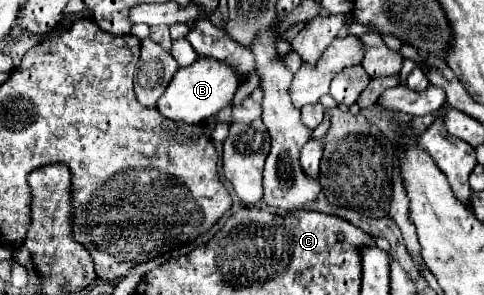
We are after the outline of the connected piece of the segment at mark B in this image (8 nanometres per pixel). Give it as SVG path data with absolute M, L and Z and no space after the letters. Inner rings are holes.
M196 58L190 66L178 68L174 74L170 86L158 100L158 110L162 116L178 122L188 122L188 124L198 124L200 120L206 120L214 114L218 114L222 108L232 104L232 98L238 90L240 78L236 70L230 64L224 64L222 60L212 60L212 58Z

